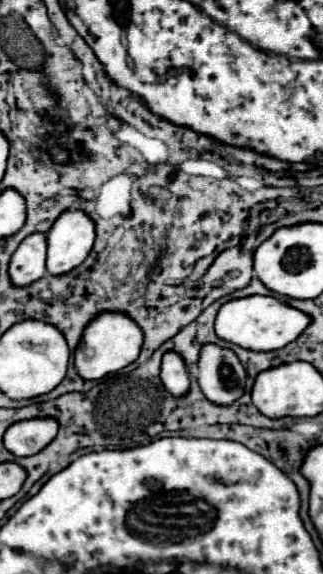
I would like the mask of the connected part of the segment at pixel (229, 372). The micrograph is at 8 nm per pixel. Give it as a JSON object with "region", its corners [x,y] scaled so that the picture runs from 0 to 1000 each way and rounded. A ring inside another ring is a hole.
{"region":[[[635,599],[610,631],[610,662],[653,700],[697,707],[746,693],[765,655],[721,610],[678,599]]]}

